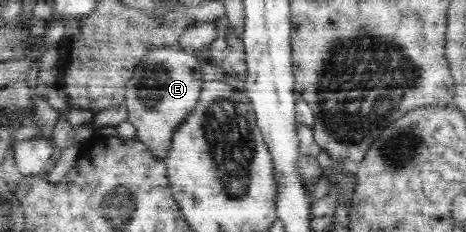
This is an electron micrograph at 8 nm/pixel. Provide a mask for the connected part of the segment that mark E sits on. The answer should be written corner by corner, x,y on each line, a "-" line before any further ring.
179,46
161,47
151,51
135,67
133,76
124,89
124,101
129,111
128,120
137,129
136,139
145,142
148,151
164,161
168,158
174,132
194,112
200,99
201,65
204,56

